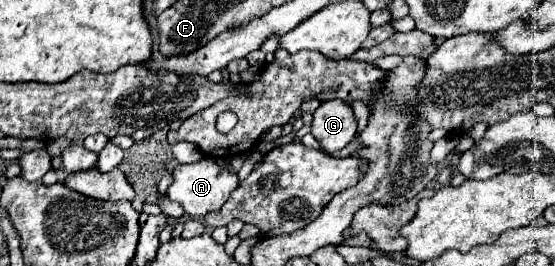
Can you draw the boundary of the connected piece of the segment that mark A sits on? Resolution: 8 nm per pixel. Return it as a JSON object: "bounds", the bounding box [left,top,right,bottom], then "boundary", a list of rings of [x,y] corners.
{"bounds":[167,157,239,219],"boundary":[[[203,157],[197,163],[179,165],[173,171],[173,183],[167,189],[167,195],[171,201],[179,201],[189,217],[197,219],[197,217],[205,217],[207,213],[219,211],[223,203],[231,197],[231,193],[237,189],[237,185],[239,185],[239,179],[235,173],[221,169],[211,157]]]}

